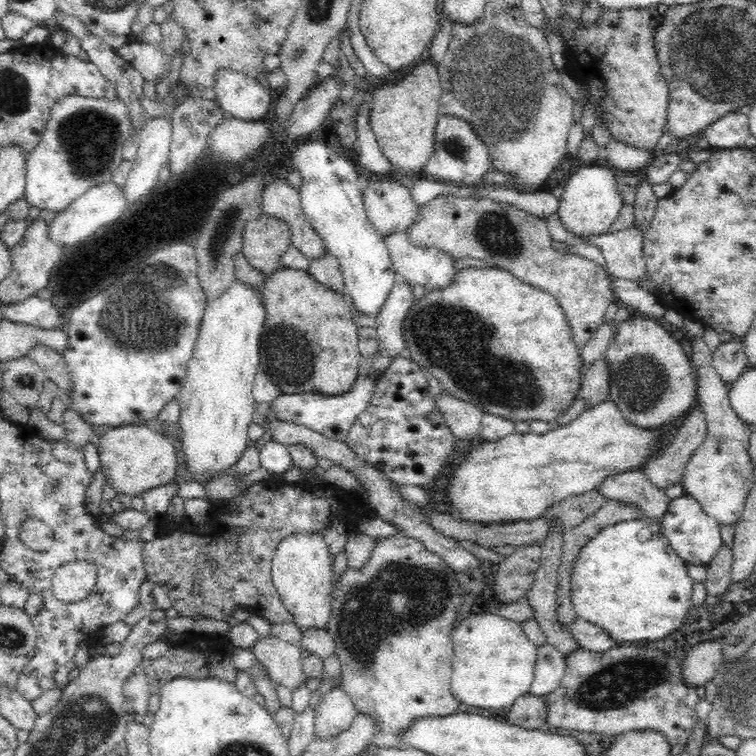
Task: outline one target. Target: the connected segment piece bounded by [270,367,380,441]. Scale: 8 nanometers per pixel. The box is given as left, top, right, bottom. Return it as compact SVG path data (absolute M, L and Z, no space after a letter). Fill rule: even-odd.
M361 367L356 381L348 392L340 396L328 396L318 392L300 394L283 393L272 405L272 413L286 422L293 422L310 428L314 432L329 438L330 440L346 440L352 425L362 412L368 410L373 400L377 383L379 382L378 371L372 371L367 367Z

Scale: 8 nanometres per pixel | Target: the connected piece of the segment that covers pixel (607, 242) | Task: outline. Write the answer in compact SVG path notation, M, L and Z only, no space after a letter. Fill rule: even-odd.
M634 222L618 232L586 235L583 239L586 244L592 244L602 250L609 274L637 282L645 275L644 237L644 231Z

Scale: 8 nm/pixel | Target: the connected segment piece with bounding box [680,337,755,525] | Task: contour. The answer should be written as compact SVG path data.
M694 338L692 340L692 354L690 361L694 365L694 370L698 372L697 376L697 401L702 405L706 413L707 434L702 444L697 448L692 456L690 463L686 466L686 471L682 476L682 485L684 485L685 494L688 494L702 505L704 512L716 519L720 524L736 524L744 512L746 500L754 480L753 459L750 457L748 446L750 442L751 429L749 425L742 422L738 415L732 410L730 400L728 399L728 384L721 380L718 371L713 364L713 351L707 346L703 338Z

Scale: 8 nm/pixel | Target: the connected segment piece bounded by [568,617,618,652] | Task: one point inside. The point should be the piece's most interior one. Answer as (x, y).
(588, 635)

